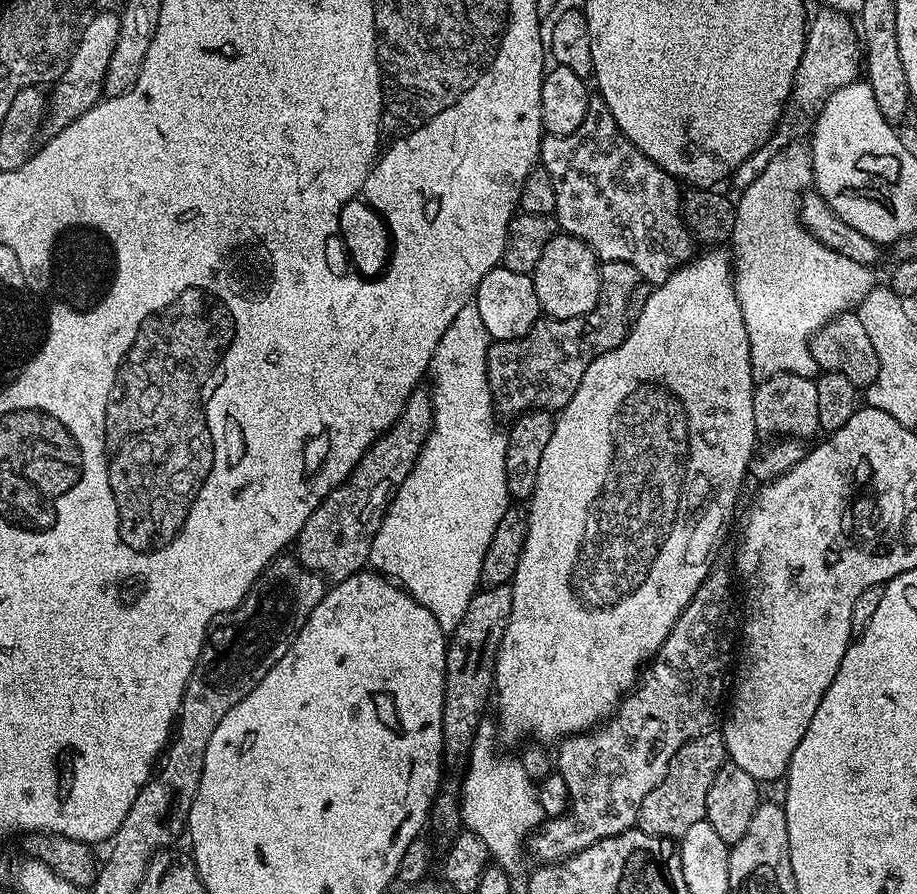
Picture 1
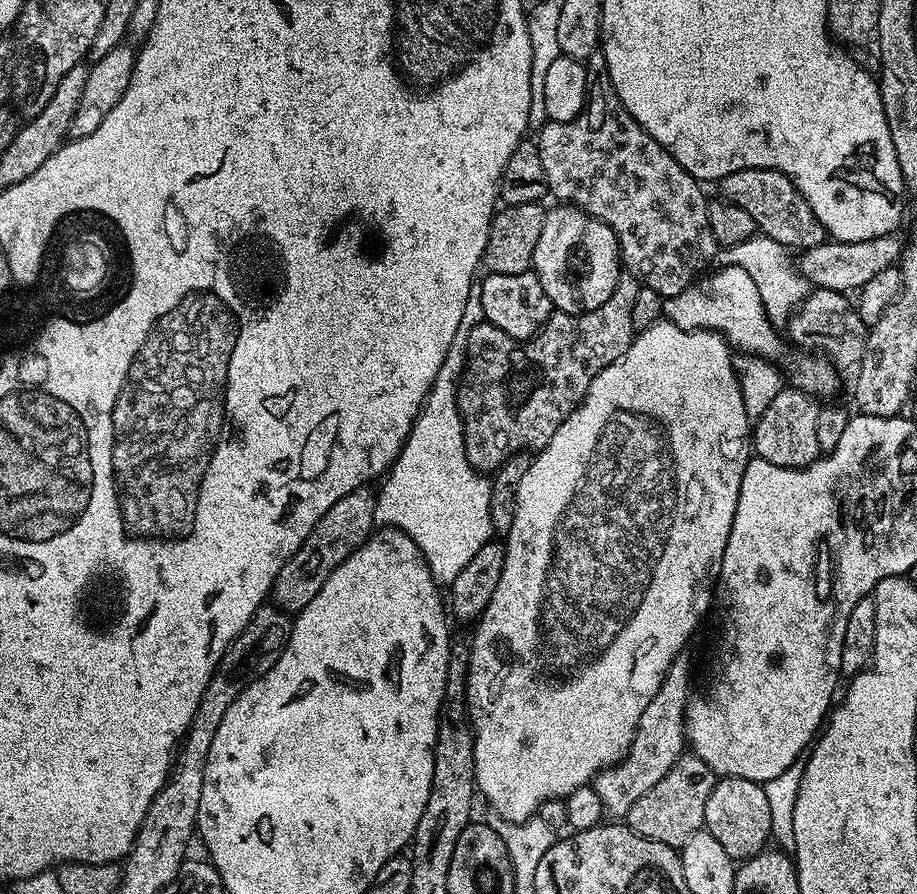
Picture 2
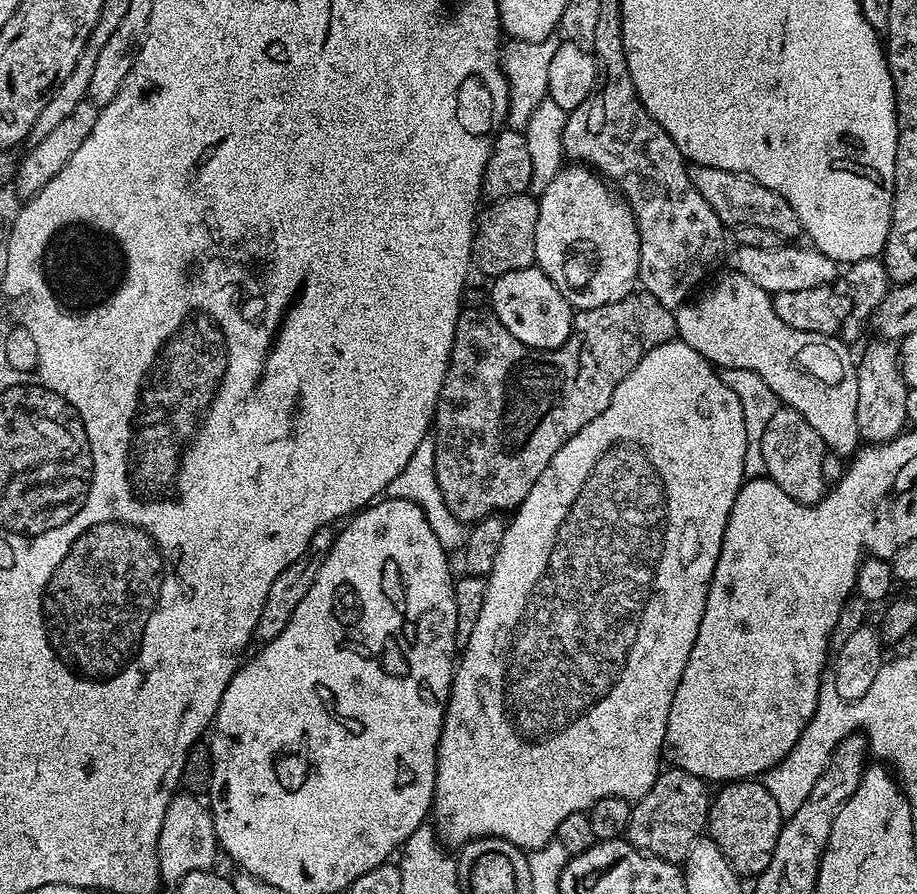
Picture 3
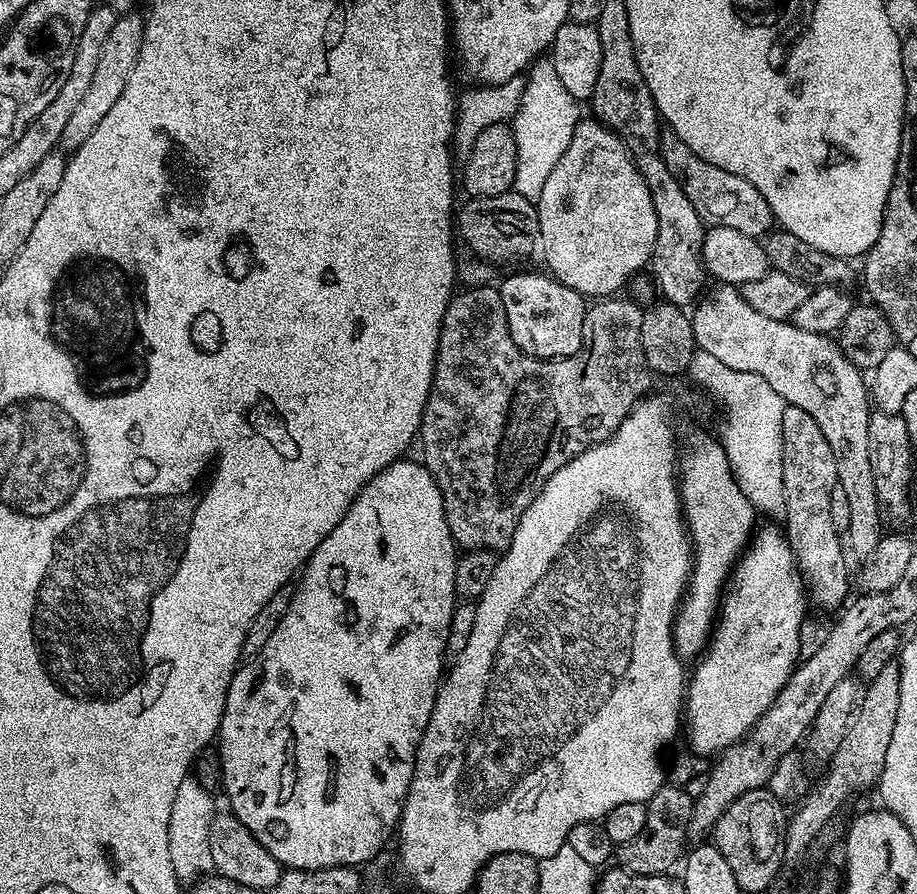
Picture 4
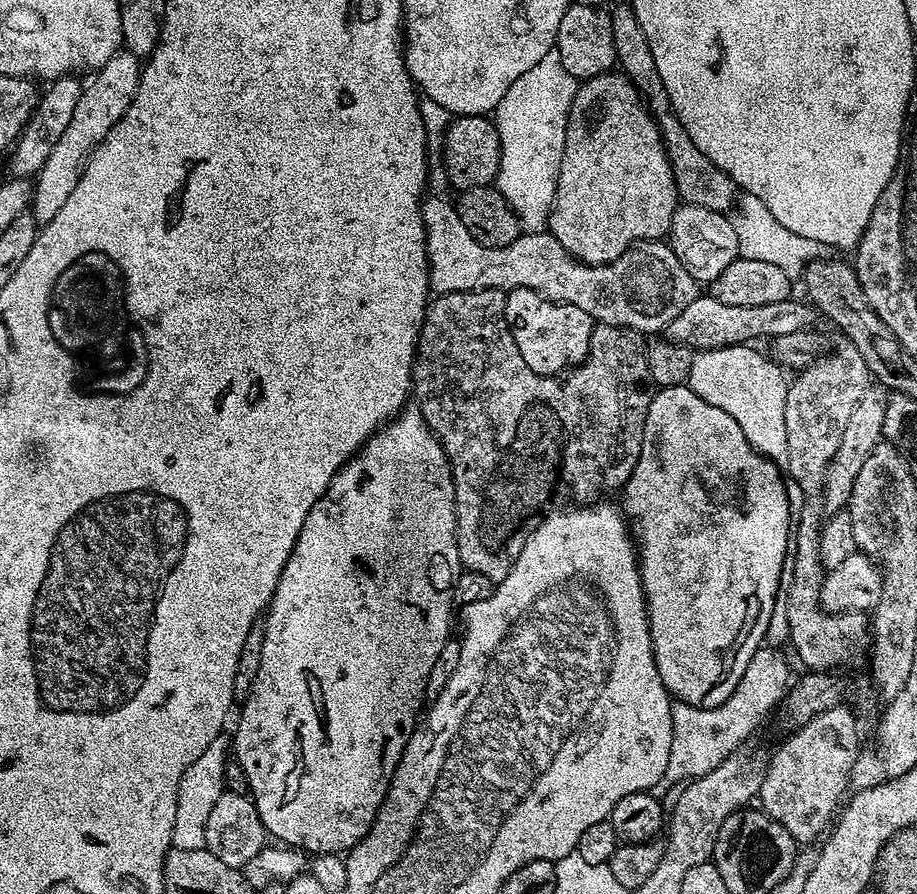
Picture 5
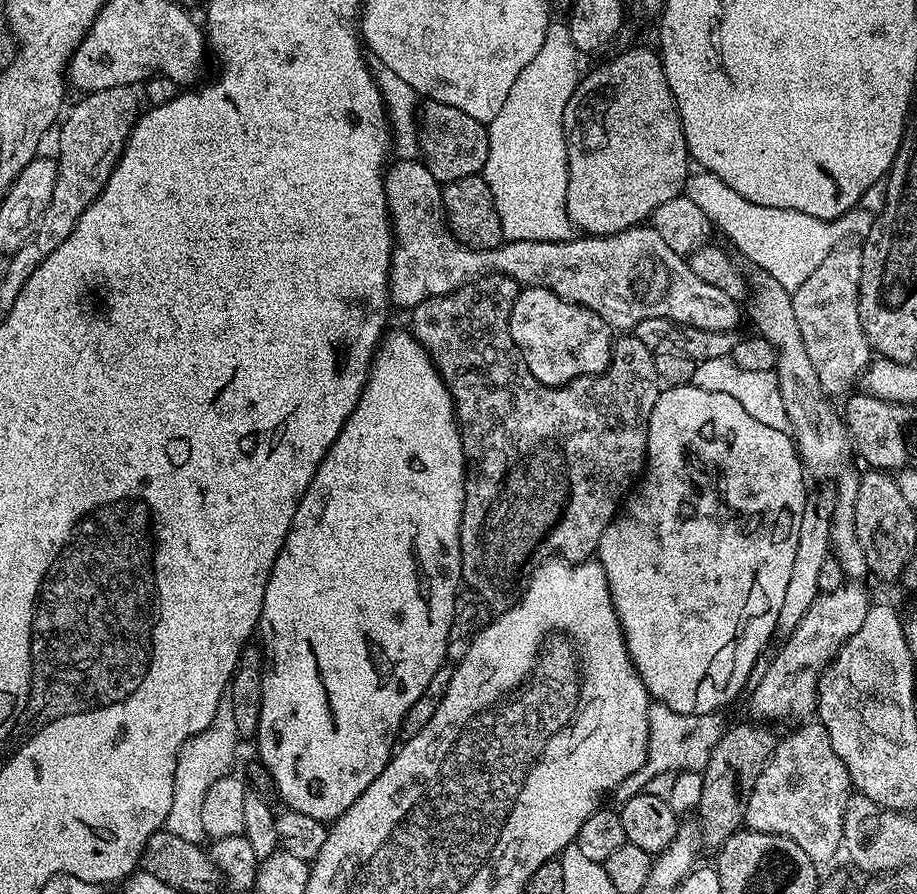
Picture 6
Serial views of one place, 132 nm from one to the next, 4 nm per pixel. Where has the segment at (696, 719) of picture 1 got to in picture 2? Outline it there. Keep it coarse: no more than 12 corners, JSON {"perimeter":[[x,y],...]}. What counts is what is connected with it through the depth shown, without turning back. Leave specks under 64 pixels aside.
{"perimeter":[[677,656],[628,755],[594,787],[627,817],[686,752],[692,664]]}

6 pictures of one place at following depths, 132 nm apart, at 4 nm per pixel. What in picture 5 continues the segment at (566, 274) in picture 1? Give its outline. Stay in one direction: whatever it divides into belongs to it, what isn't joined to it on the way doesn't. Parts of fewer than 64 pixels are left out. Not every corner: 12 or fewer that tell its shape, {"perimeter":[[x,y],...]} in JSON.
{"perimeter":[[583,81],[547,231],[609,264],[663,241],[670,158],[639,90]]}

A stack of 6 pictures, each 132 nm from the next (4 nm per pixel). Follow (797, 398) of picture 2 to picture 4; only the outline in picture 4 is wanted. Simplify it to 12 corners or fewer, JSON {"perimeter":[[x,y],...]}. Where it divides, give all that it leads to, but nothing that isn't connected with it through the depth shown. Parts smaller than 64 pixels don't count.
{"perimeter":[[782,410],[782,528],[806,596],[849,599],[829,515],[834,455],[806,411]]}

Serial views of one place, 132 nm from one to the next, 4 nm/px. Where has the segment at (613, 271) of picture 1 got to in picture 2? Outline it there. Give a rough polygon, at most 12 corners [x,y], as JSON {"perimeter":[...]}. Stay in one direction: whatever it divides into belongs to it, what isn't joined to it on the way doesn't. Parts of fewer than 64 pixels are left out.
{"perimeter":[[642,287],[531,340],[481,322],[456,390],[468,460],[545,448],[632,345]]}

